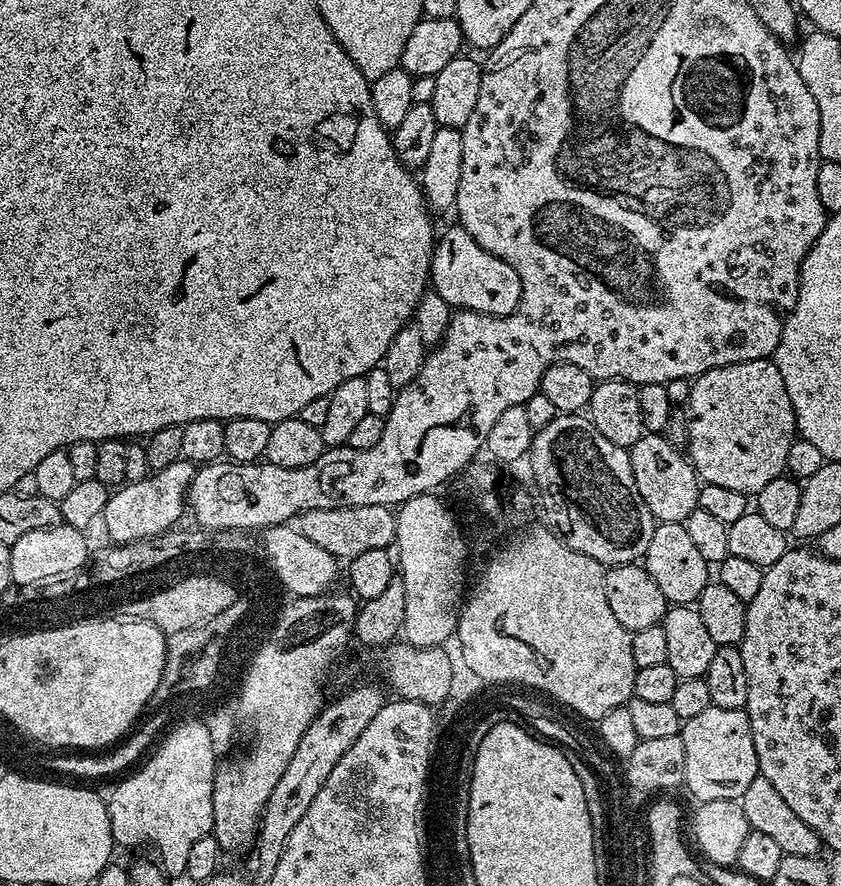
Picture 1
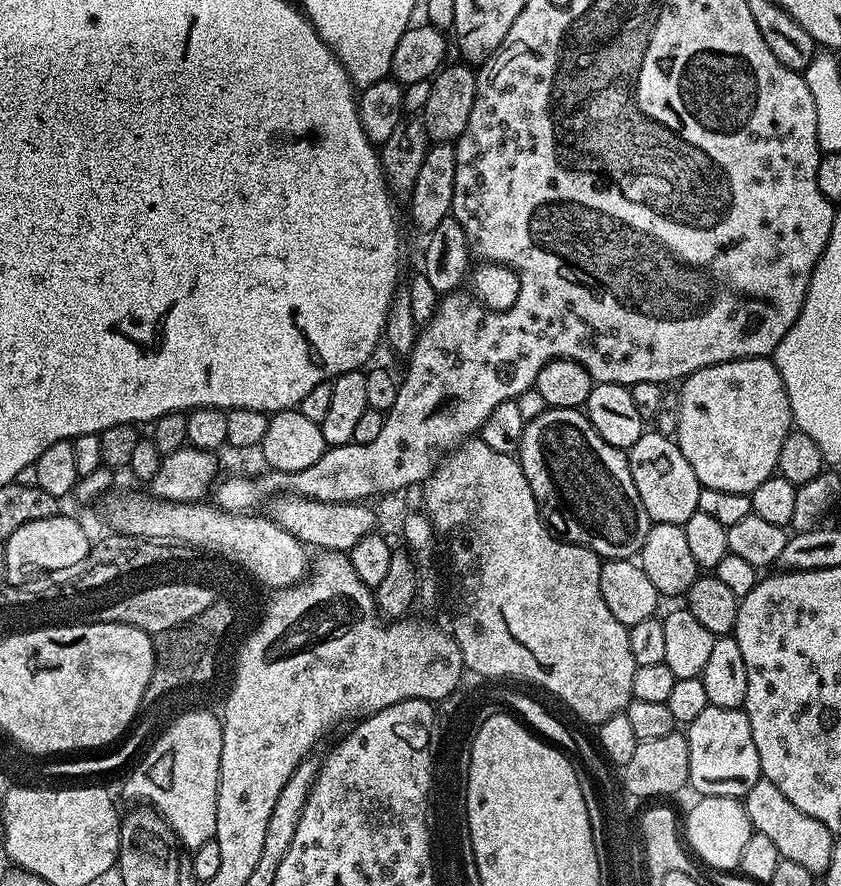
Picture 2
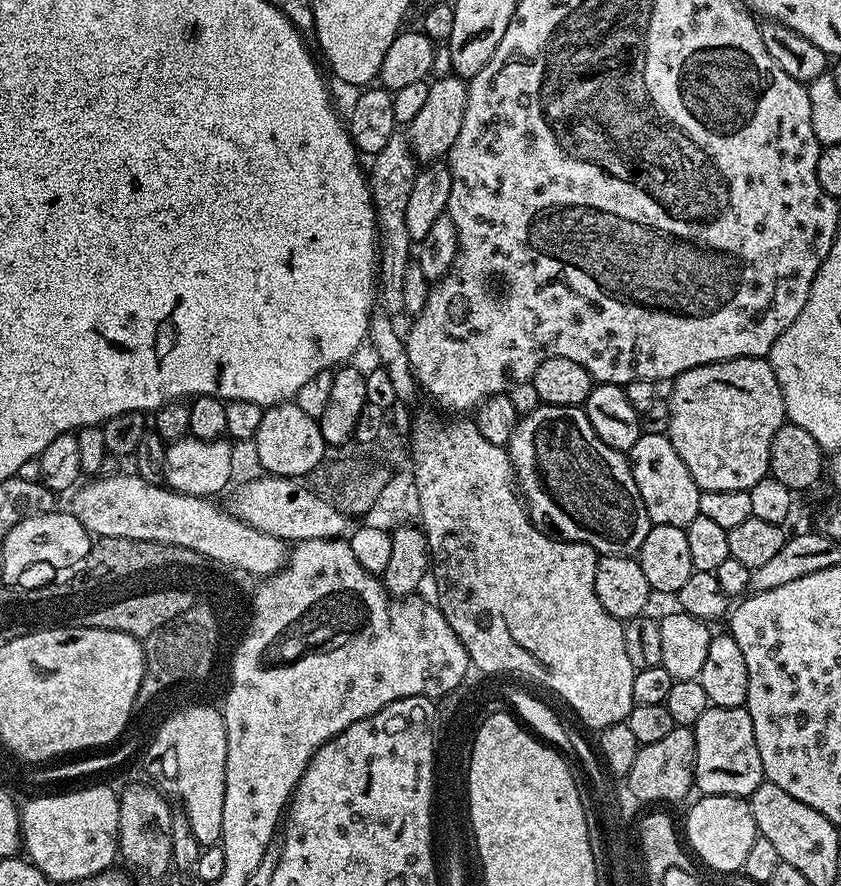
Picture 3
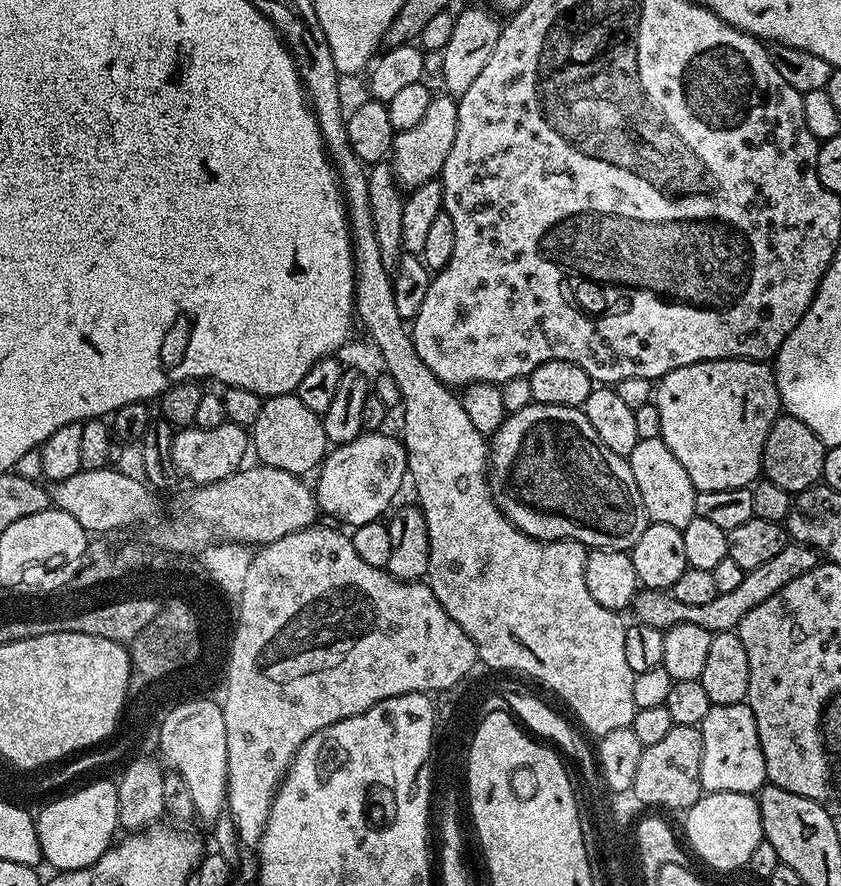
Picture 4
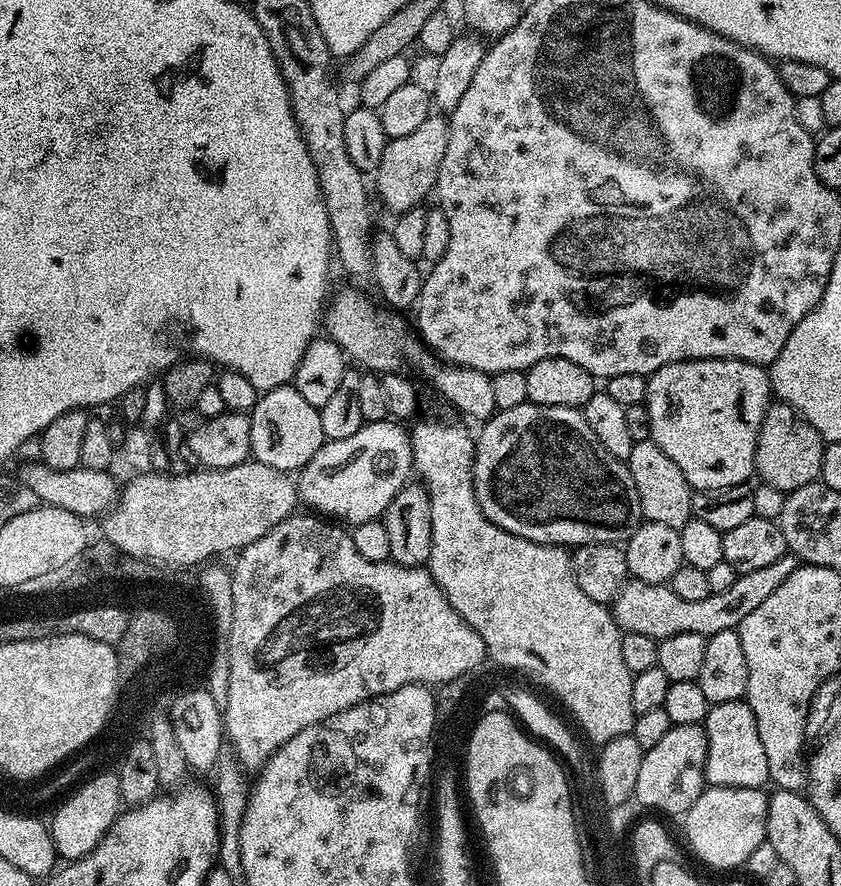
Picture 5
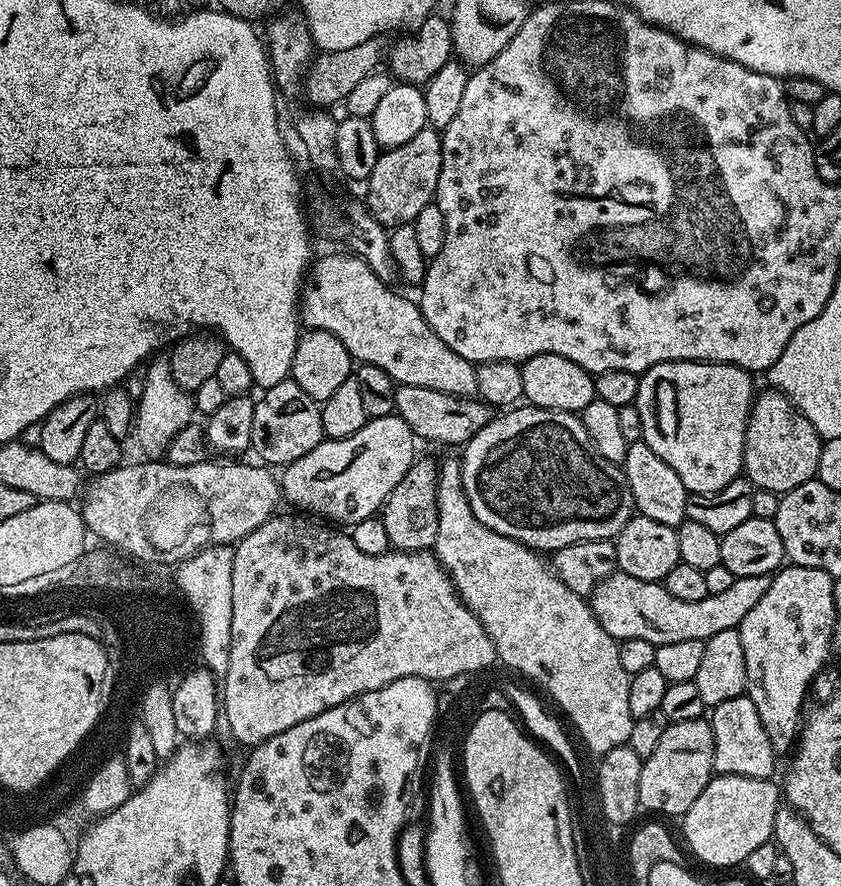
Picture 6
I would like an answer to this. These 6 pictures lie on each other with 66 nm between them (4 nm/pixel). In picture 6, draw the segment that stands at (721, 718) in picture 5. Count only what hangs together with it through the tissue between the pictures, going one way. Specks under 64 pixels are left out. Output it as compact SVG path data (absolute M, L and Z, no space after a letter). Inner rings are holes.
M747 694L730 698L730 702L722 702L717 708L711 709L710 723L714 734L713 773L759 780L772 780L775 777L778 753L770 746L766 730L758 719L758 710Z

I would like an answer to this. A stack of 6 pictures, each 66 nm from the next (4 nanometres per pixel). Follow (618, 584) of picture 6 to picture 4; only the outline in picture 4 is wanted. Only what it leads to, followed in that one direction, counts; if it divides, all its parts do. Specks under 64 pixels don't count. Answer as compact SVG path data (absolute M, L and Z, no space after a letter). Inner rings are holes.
M789 542L777 556L770 558L763 566L754 566L754 570L745 572L742 583L730 590L727 594L718 594L714 602L706 602L703 606L686 606L686 602L678 602L664 590L640 590L636 593L634 601L635 619L642 624L649 624L661 630L667 630L678 626L681 622L694 622L694 626L702 626L702 630L710 630L713 634L718 632L730 632L739 629L742 618L754 610L761 602L766 602L773 594L778 594L786 582L794 582L802 574L814 570L821 563L822 557L816 549Z

